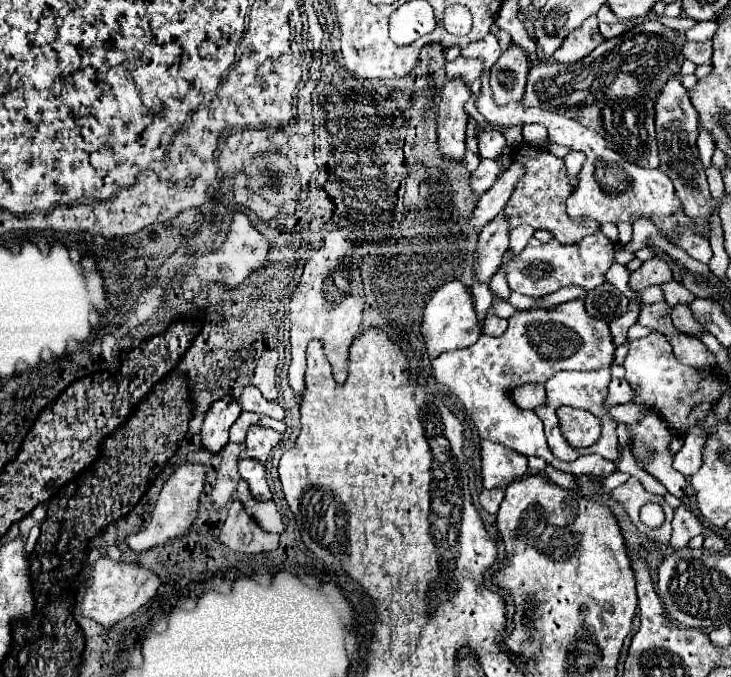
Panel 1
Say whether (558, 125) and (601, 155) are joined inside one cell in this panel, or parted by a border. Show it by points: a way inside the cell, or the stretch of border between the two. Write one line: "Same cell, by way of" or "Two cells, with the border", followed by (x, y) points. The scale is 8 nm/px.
Same cell, by way of (565, 126), (585, 140), (596, 146)

